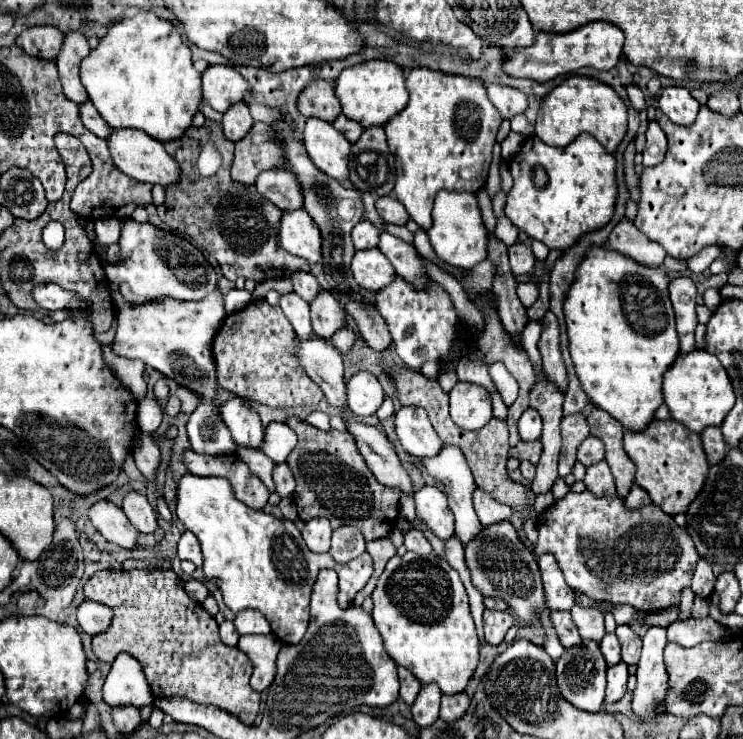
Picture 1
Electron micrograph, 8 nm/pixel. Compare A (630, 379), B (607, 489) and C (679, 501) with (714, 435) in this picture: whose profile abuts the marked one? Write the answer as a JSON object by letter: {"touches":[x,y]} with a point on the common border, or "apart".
{"A":"apart","B":"apart","C":{"touches":[704,449]}}

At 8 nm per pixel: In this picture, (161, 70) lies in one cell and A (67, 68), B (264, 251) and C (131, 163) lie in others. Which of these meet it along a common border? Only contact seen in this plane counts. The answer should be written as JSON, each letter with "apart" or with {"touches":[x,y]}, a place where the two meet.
{"A":{"touches":[80,78]},"B":{"touches":[178,136]},"C":{"touches":[140,131]}}

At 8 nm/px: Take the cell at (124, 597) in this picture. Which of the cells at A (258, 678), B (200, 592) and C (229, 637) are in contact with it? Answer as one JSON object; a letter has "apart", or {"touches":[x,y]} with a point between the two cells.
{"A":{"touches":[252,670]},"B":{"touches":[190,596]},"C":{"touches":[222,640]}}

